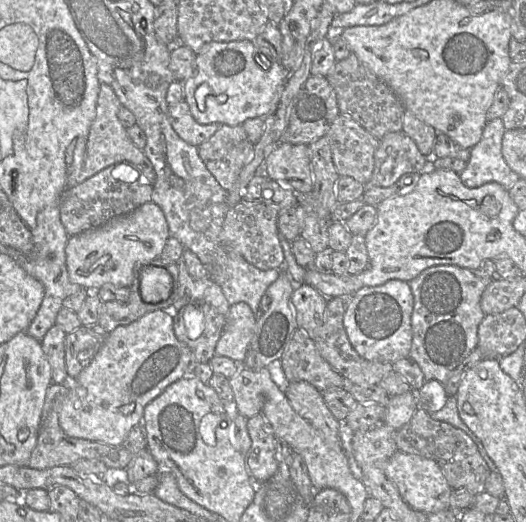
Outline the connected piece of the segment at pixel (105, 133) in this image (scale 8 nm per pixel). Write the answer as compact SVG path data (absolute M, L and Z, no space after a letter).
M100 83L100 90L96 105L96 116L91 124L86 144L86 151L83 164L77 174L74 172L69 178L69 187L75 186L84 180L95 175L99 171L120 162L132 165L144 177L144 180L153 185L156 180L156 173L144 151L139 149L130 140L125 128L119 118L118 112L121 103L111 86Z

